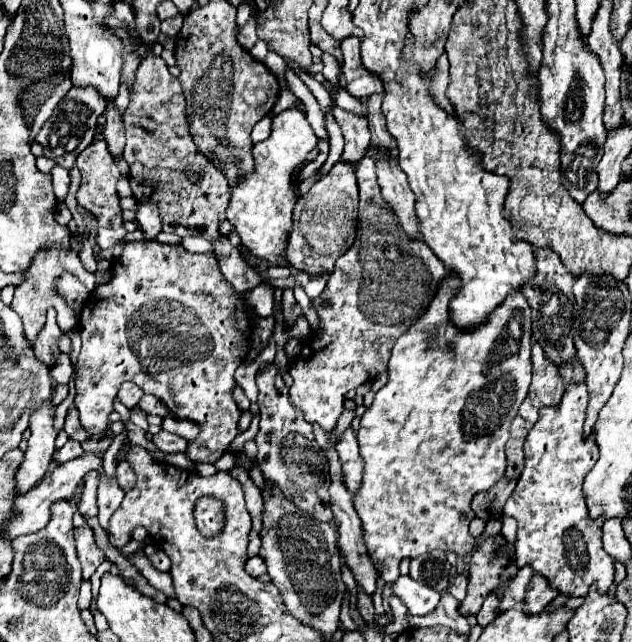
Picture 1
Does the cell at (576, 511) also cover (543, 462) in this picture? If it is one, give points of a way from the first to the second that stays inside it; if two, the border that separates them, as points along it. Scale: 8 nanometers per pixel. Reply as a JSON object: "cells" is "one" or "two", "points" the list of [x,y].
{"cells":"one","points":[[549,490]]}

